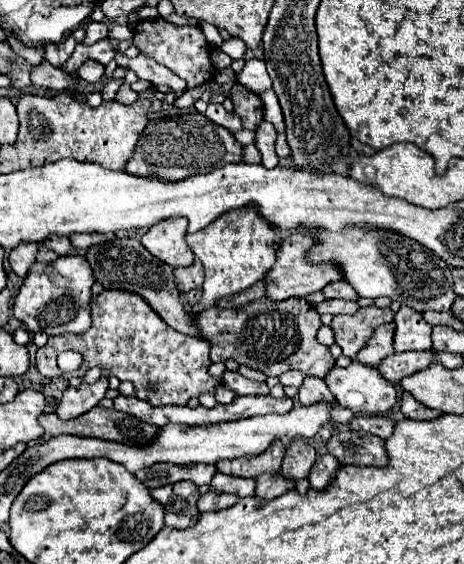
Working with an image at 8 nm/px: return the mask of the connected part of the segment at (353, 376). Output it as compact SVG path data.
M352 361L348 367L334 367L334 371L330 371L330 375L326 375L326 385L328 389L334 393L336 401L342 405L342 407L348 407L354 411L354 415L384 415L386 411L390 411L396 401L398 401L398 395L396 395L396 389L390 381L386 381L378 369L374 367L366 367L364 363L358 363L358 361Z

